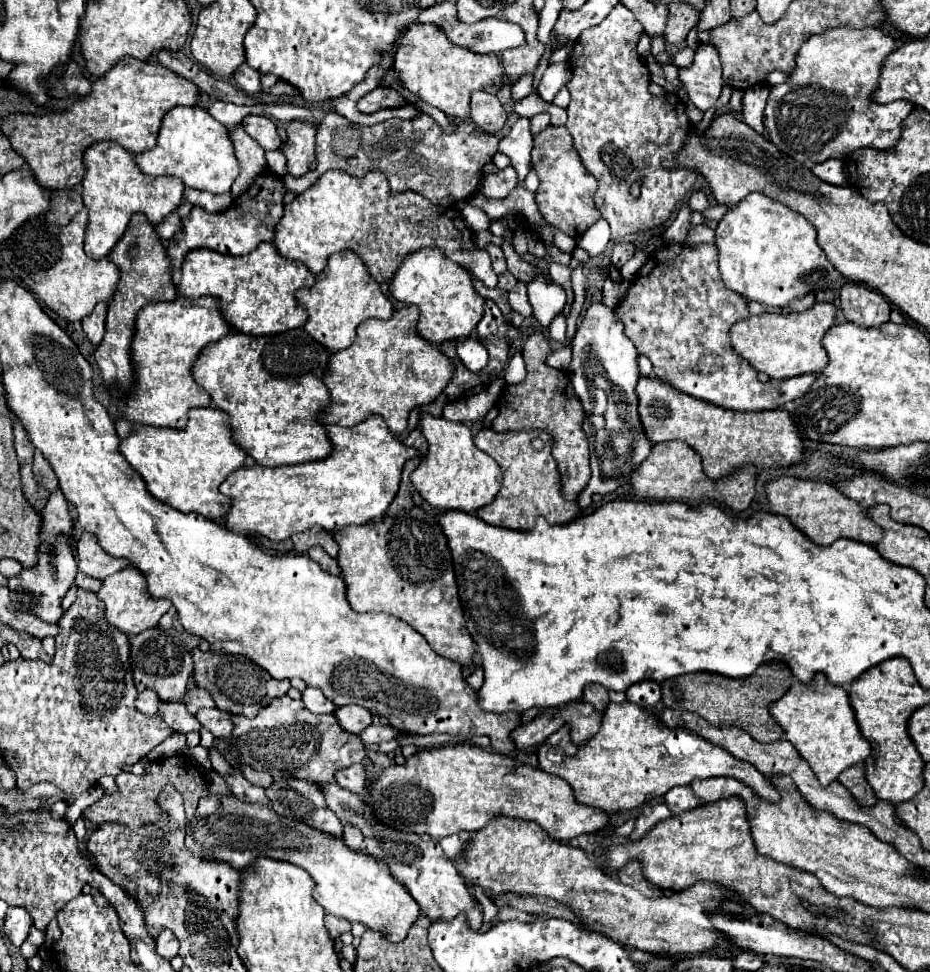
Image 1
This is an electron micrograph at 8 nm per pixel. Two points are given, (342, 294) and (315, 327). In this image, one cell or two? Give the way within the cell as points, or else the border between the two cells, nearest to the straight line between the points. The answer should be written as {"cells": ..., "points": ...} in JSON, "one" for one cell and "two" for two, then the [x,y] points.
{"cells":"one","points":[[345,304]]}

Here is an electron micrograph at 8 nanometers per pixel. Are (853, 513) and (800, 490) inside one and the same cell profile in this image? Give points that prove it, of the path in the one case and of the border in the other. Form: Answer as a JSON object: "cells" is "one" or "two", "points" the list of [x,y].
{"cells":"one","points":[[833,504],[809,503],[804,492]]}

